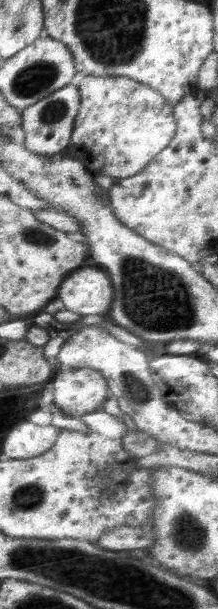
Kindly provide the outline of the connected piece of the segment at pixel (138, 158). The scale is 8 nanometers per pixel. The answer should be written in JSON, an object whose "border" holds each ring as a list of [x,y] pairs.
{"border":[[[80,76],[76,80],[76,86],[80,92],[80,107],[77,111],[74,127],[70,136],[70,144],[61,152],[75,160],[81,160],[86,171],[95,174],[104,174],[105,176],[112,176],[113,178],[129,178],[135,176],[140,170],[143,170],[157,156],[175,136],[177,130],[177,121],[174,117],[174,106],[169,104],[157,90],[147,87],[147,84],[140,84],[129,78],[128,76]]]}

